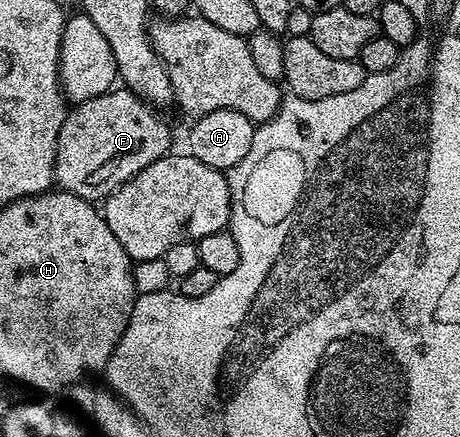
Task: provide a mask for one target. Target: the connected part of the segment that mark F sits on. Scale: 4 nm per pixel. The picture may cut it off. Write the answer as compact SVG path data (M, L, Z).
M124 86L80 101L68 113L57 143L55 184L58 189L75 194L84 200L104 201L106 196L139 170L147 170L151 162L163 158L170 151L173 136L162 113L143 98Z

